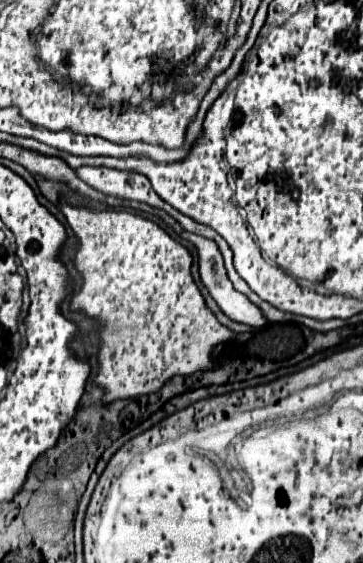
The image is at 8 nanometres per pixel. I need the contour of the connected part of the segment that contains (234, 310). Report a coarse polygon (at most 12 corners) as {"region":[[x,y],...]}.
{"region":[[183,231],[195,245],[199,277],[229,319],[251,327],[267,323],[243,293],[233,289],[217,243]]}

